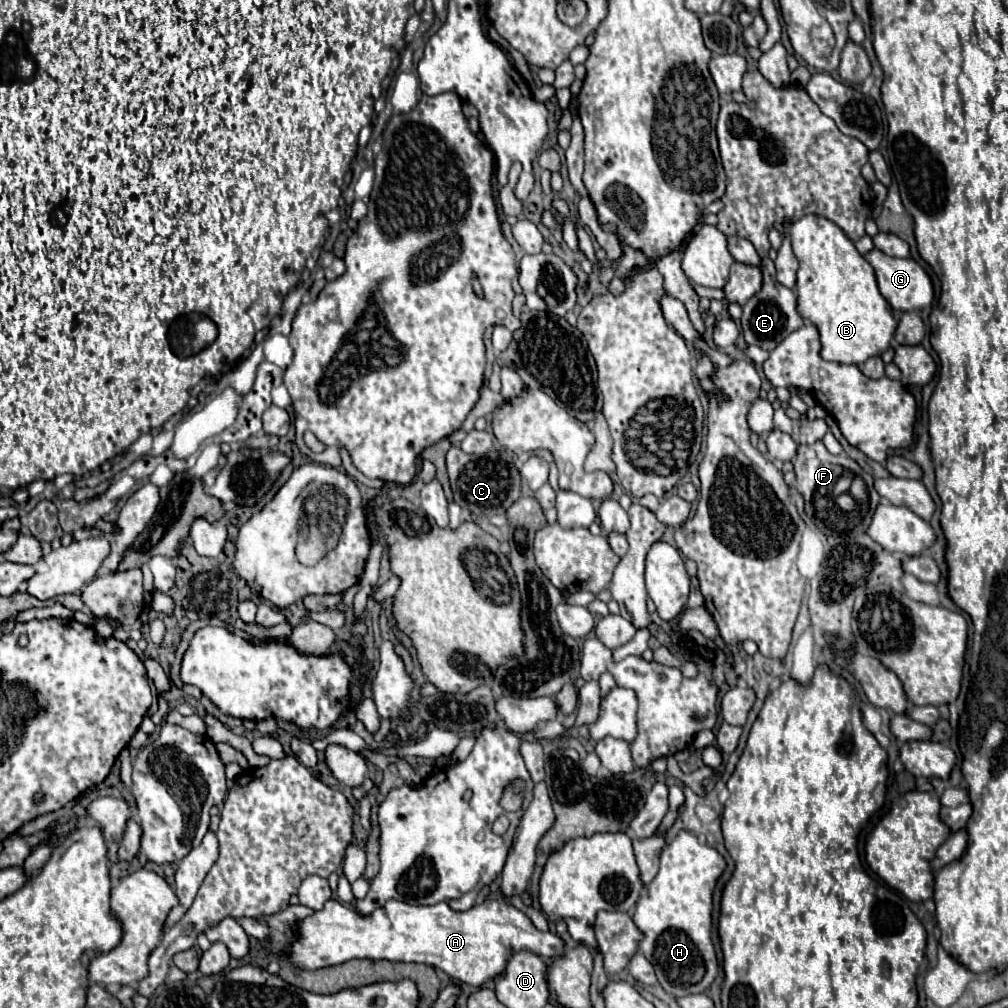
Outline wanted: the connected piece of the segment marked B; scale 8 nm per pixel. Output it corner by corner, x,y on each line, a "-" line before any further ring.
804,215
802,219
794,221
790,227
790,241
796,259
800,263
798,281
796,281
798,313
816,325
822,343
820,357
842,365
862,365
866,359
882,355
892,345
896,319
892,315
890,305
878,291
872,265
856,251
854,243
844,235
844,231
836,223
828,221
826,217

